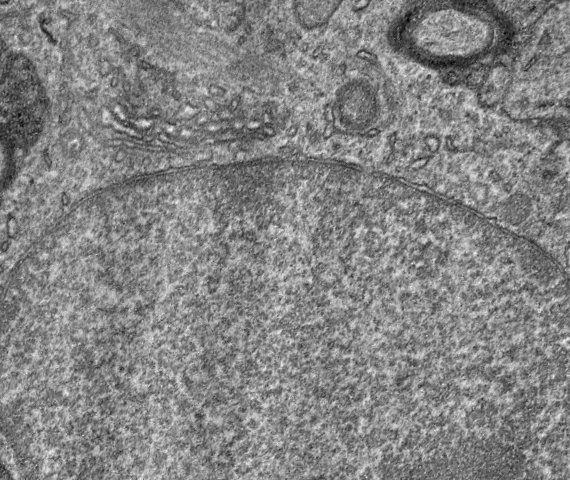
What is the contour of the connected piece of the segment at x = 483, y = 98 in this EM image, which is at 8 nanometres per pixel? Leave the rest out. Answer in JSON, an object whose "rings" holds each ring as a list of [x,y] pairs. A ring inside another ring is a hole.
{"rings":[[[491,65],[487,70],[486,79],[478,88],[480,103],[487,107],[498,107],[510,86],[511,79],[511,68]]]}

